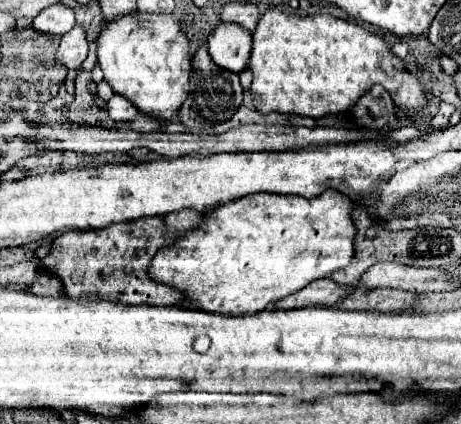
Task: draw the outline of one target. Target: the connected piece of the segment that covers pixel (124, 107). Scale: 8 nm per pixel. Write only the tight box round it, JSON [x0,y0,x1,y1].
[108,94,138,122]

